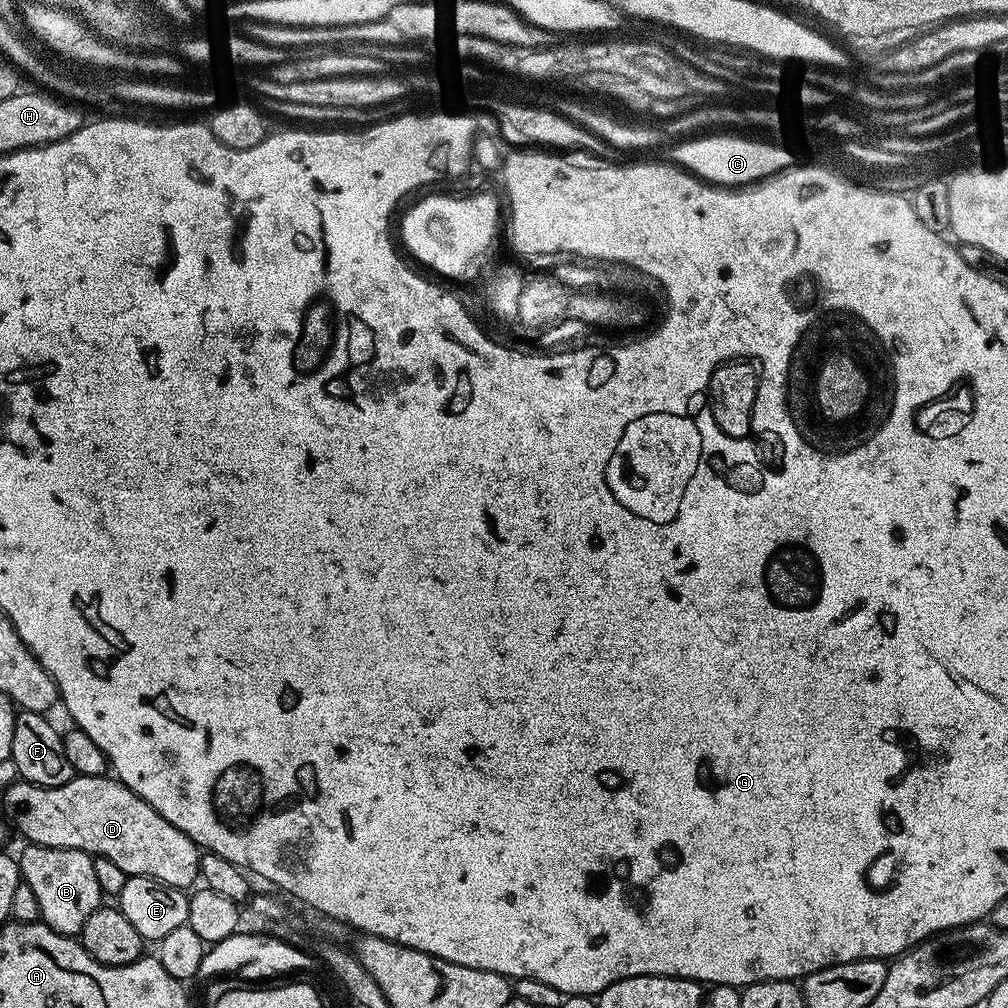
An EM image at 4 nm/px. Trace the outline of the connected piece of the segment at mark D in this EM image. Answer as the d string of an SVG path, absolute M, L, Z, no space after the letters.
M73 775L70 782L53 788L18 779L3 789L2 796L4 796L4 812L12 819L11 827L13 829L16 827L25 836L28 844L41 844L47 848L62 850L82 850L93 858L105 856L110 858L110 862L116 863L128 877L154 878L175 888L188 890L197 883L202 855L200 845L195 844L182 830L178 830L178 826L166 822L166 818L162 818L162 814L158 814L154 806L138 798L138 794L131 792L127 786L111 775Z

